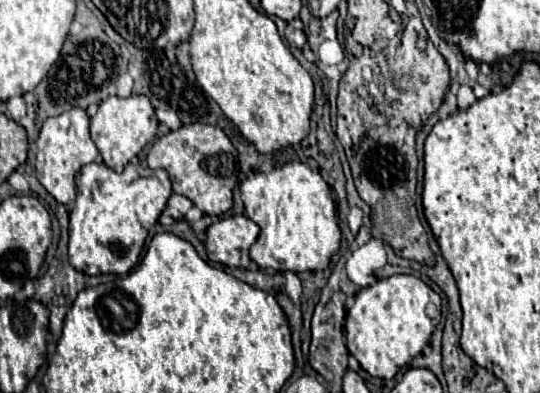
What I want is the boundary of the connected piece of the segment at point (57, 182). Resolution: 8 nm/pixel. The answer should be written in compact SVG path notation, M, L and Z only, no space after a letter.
M73 107L63 111L61 115L49 117L37 137L37 179L39 183L63 205L71 205L75 201L75 173L81 165L93 163L99 159L99 151L89 135L89 117L83 109Z

